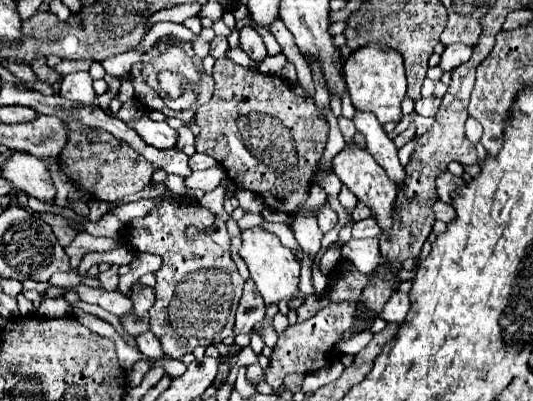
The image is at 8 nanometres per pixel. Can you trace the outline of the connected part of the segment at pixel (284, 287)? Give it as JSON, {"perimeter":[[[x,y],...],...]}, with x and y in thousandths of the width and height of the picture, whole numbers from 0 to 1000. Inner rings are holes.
{"perimeter":[[[473,566],[454,576],[454,621],[450,621],[450,641],[462,651],[465,671],[469,671],[469,691],[477,696],[492,746],[499,761],[510,756],[525,756],[525,751],[548,751],[552,736],[559,736],[559,701],[563,701],[563,661],[552,646],[548,626],[540,616],[533,616],[522,591],[514,591],[510,581],[495,576],[492,566]]]}

